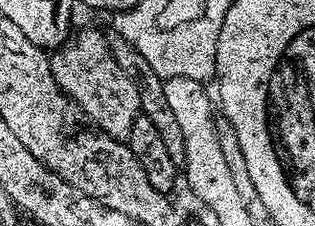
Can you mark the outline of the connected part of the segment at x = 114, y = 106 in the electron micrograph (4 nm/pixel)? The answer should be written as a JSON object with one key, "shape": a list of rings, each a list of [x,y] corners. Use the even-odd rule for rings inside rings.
{"shape":[[[84,30],[51,55],[52,75],[60,89],[69,99],[80,105],[80,110],[89,118],[95,129],[112,138],[127,139],[134,120],[140,114],[138,88],[118,68],[118,60],[108,47],[105,31]]]}

